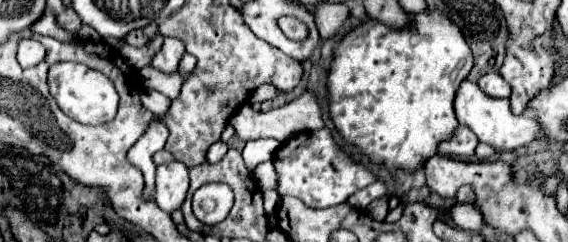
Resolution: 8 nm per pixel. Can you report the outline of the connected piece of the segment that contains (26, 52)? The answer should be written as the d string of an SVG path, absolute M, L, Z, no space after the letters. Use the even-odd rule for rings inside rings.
M20 39L18 41L18 63L22 67L30 67L42 61L46 50L41 43L34 39Z

